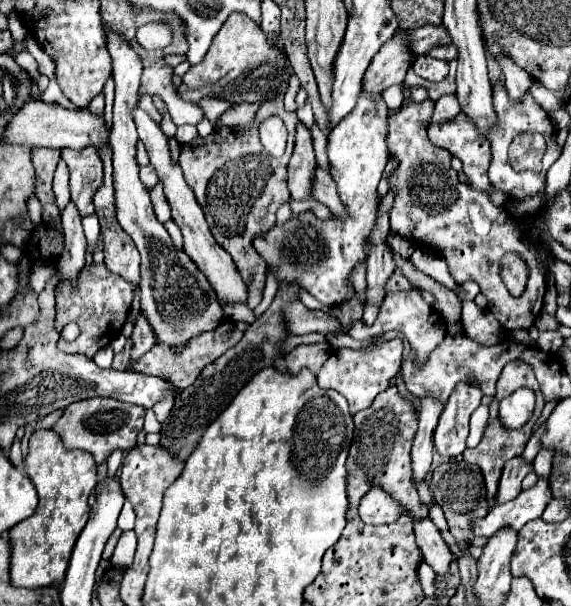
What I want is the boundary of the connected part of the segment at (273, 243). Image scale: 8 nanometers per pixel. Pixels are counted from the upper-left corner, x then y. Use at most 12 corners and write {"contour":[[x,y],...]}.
{"contour":[[361,89],[329,135],[347,219],[293,215],[255,239],[279,281],[325,305],[353,297],[377,185],[389,109]]}

